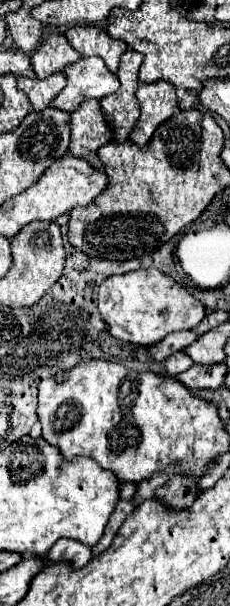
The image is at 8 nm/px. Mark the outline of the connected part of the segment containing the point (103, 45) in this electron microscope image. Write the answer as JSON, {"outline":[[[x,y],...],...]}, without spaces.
{"outline":[[[75,25],[65,31],[65,37],[67,37],[69,45],[73,45],[73,49],[77,49],[81,53],[81,57],[97,55],[105,61],[105,65],[111,73],[117,73],[119,59],[127,49],[125,41],[109,37],[107,31],[99,25],[83,25],[83,27]]]}

